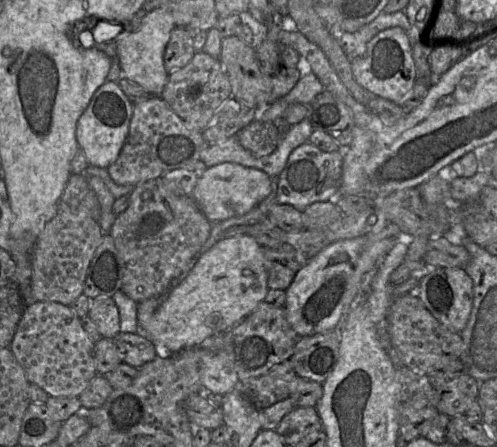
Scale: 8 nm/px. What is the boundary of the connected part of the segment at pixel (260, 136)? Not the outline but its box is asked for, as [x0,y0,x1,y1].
[236,120,281,157]

